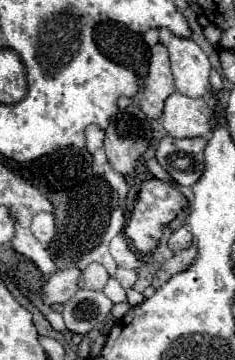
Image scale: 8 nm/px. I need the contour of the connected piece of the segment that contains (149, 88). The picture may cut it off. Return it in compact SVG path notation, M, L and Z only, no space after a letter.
M155 44L151 48L151 64L143 90L143 114L147 118L159 118L163 112L163 104L167 96L171 96L171 92L175 92L175 84L169 66L169 52L163 44Z

